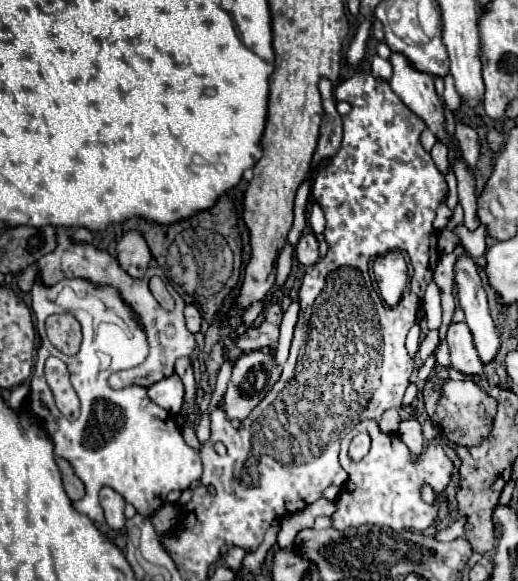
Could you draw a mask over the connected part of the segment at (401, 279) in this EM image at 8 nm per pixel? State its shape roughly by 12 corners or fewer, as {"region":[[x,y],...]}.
{"region":[[399,250],[377,256],[379,292],[395,306],[407,286],[407,262]]}

